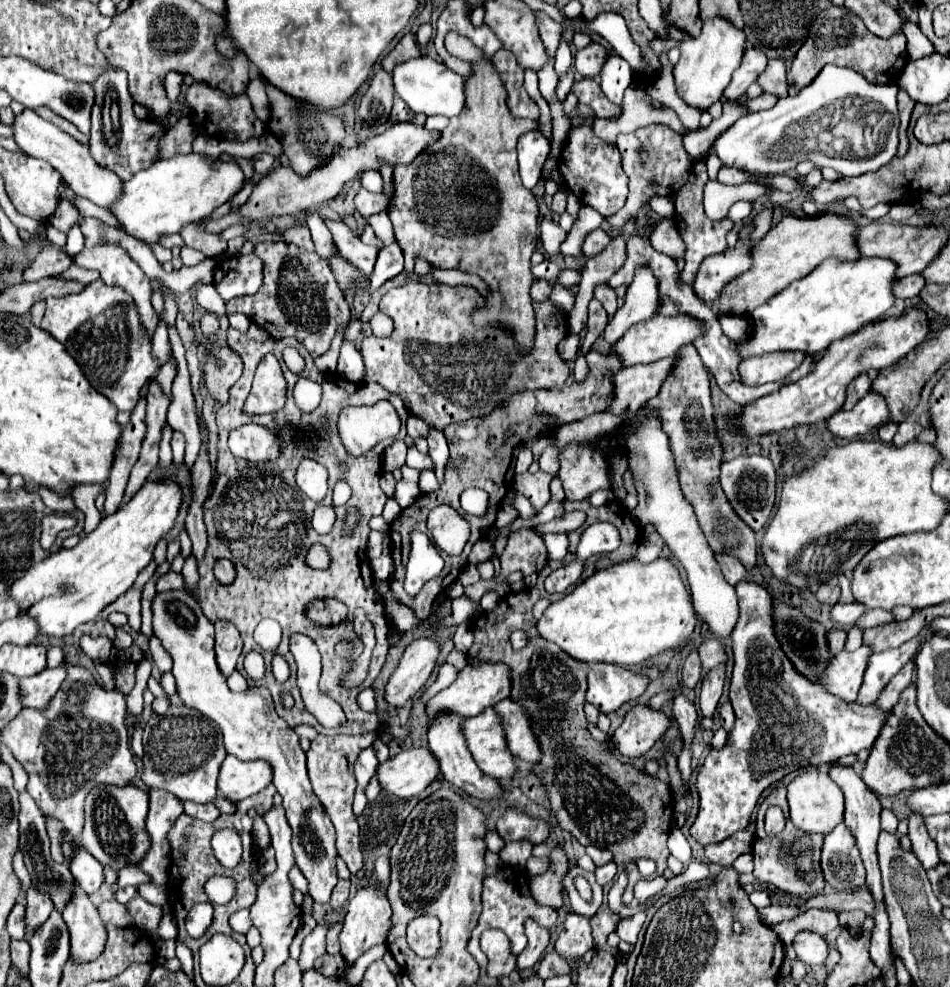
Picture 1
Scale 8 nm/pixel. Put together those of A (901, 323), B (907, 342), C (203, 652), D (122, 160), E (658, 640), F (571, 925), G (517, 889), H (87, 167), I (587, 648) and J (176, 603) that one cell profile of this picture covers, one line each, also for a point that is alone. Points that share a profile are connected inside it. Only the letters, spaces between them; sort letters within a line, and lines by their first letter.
A B
C J
D
E I
F
G
H

